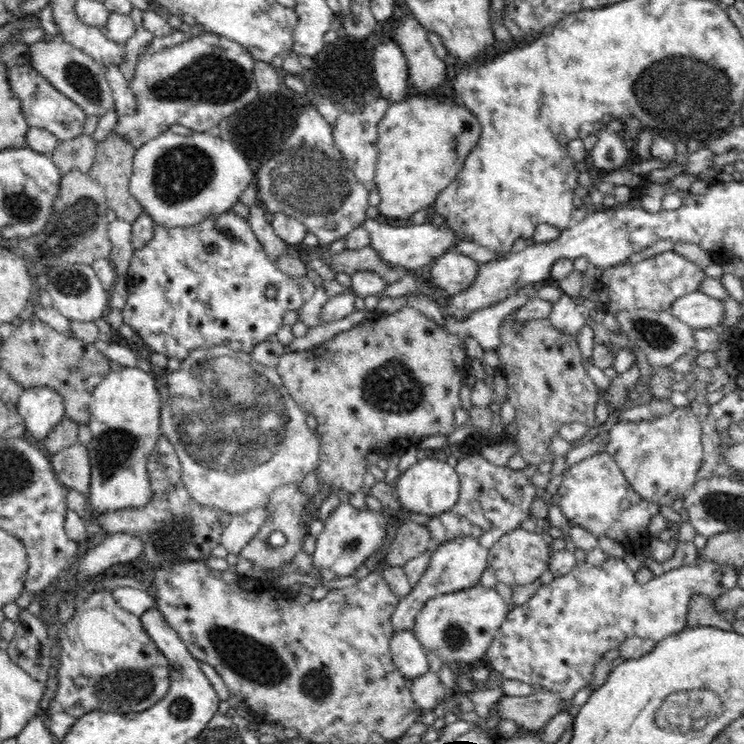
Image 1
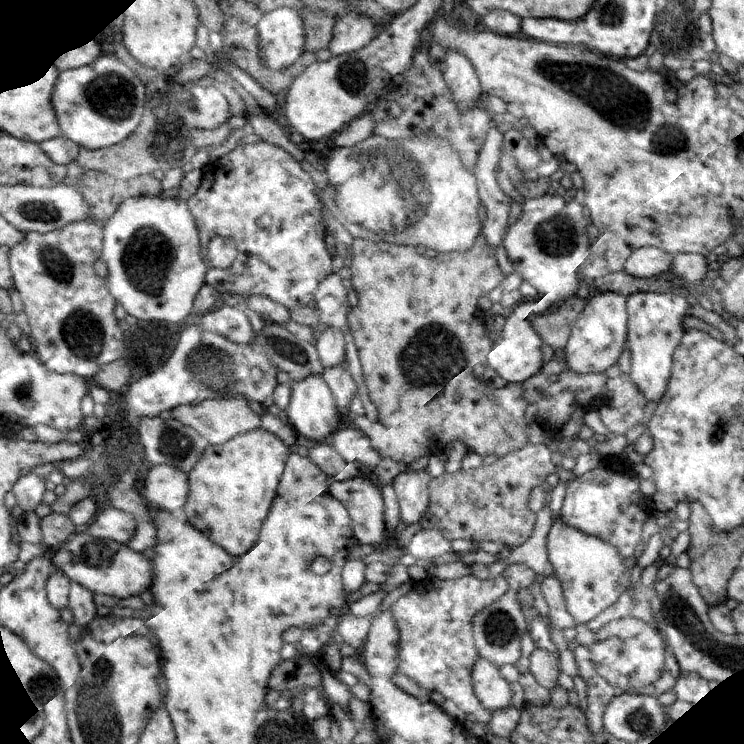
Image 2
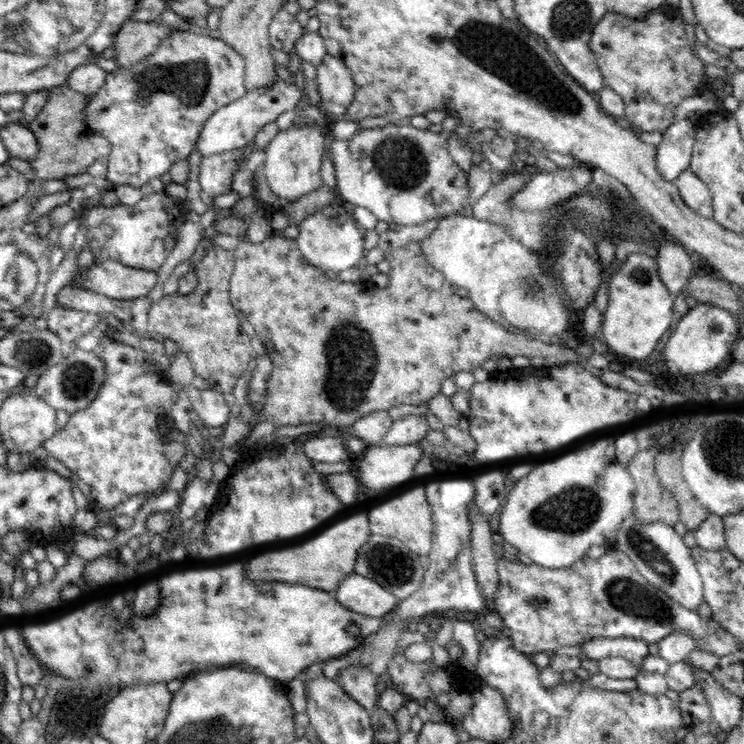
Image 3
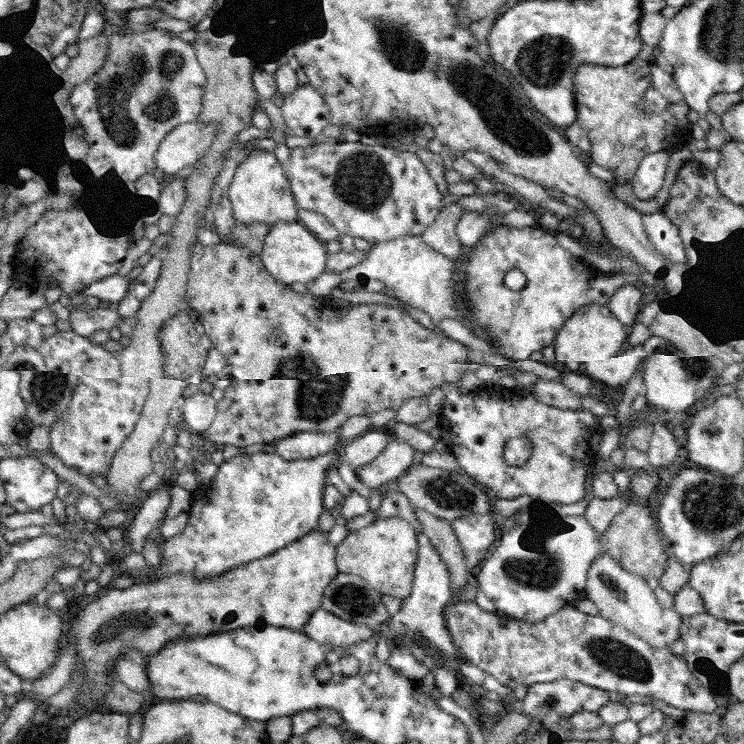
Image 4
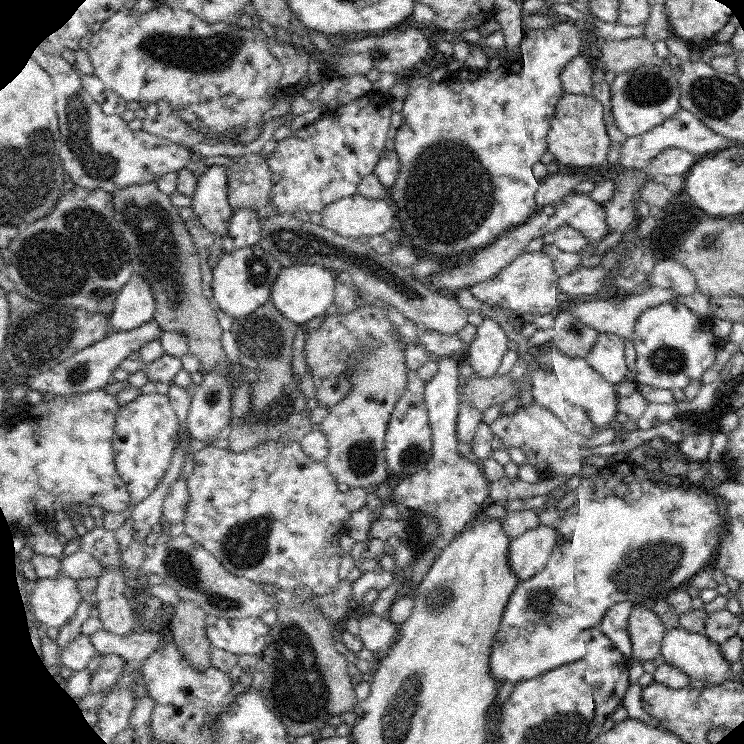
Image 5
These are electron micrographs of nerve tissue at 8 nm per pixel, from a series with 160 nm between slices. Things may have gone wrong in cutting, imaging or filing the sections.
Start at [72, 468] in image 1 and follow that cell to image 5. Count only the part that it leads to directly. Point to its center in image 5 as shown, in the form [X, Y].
[577, 78]

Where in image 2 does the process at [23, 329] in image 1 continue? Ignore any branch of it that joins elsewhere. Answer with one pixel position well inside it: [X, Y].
[239, 41]

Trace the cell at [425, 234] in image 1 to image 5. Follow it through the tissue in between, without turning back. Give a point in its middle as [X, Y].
[485, 354]

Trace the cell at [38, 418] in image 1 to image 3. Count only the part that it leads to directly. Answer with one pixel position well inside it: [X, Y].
[706, 337]

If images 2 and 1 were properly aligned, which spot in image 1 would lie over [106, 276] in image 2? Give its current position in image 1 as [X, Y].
[181, 129]

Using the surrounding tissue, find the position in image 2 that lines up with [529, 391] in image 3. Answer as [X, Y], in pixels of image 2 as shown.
[305, 232]

